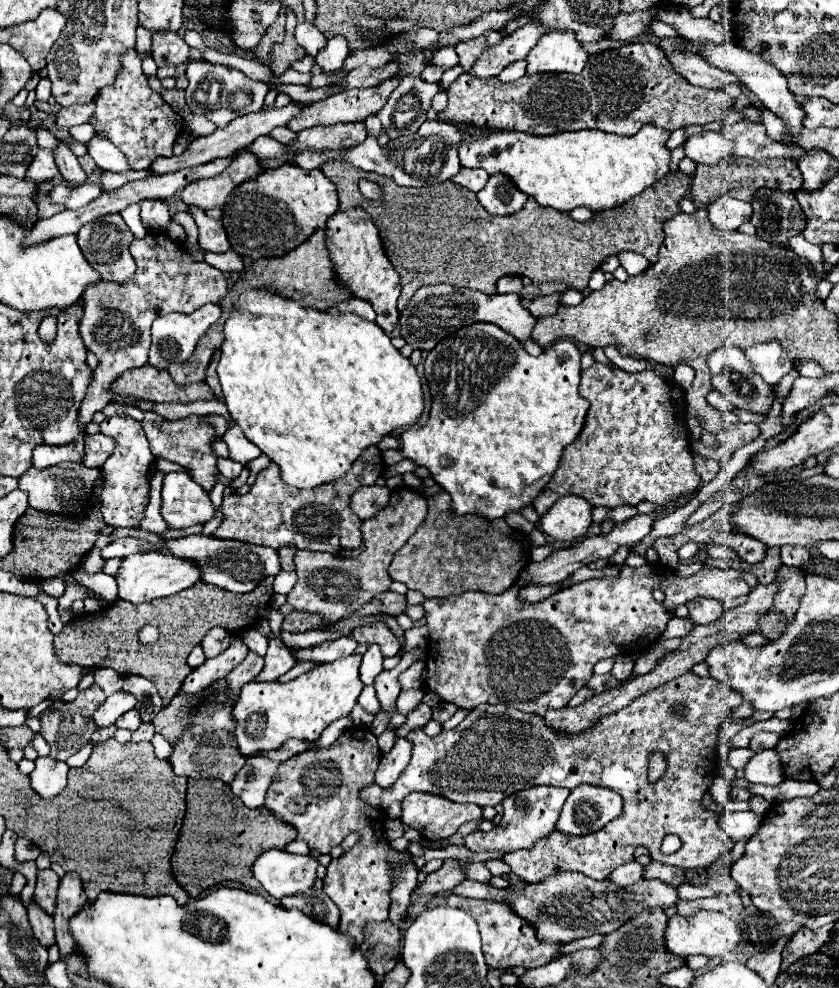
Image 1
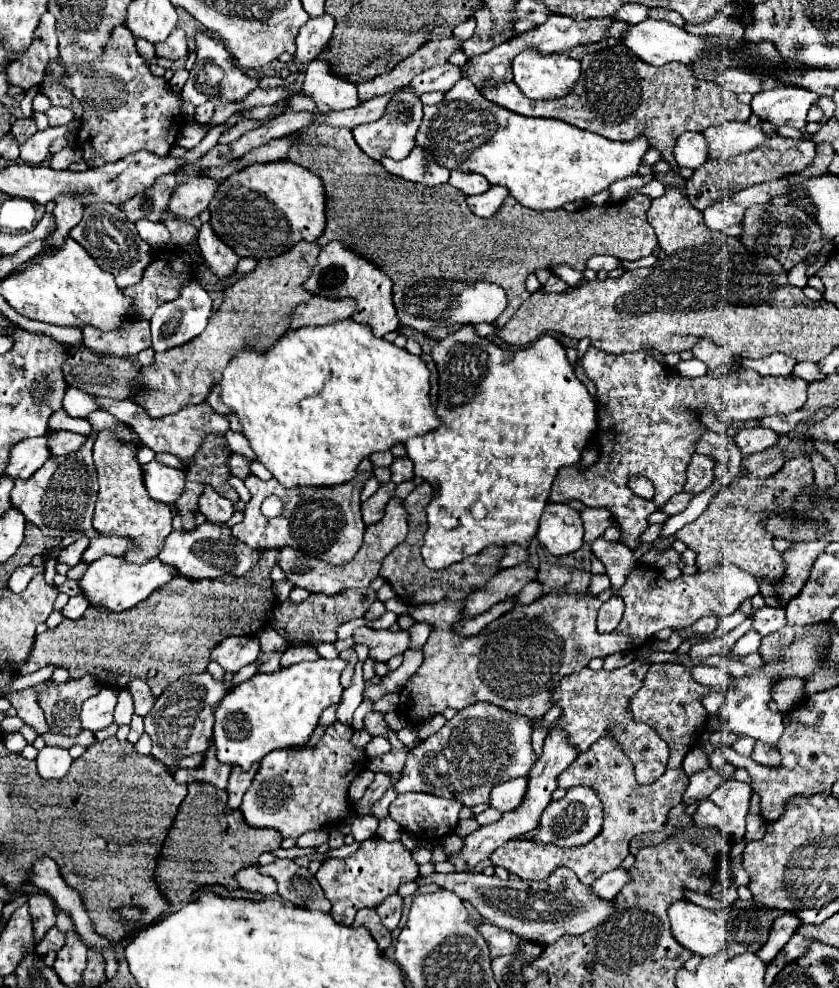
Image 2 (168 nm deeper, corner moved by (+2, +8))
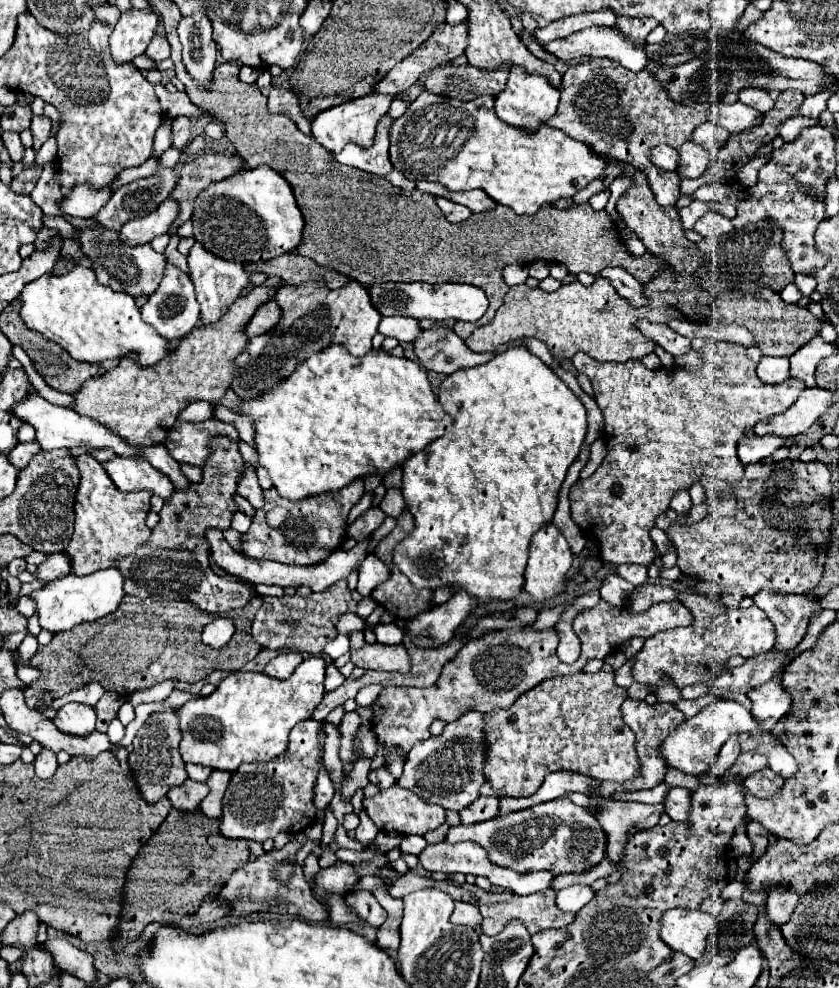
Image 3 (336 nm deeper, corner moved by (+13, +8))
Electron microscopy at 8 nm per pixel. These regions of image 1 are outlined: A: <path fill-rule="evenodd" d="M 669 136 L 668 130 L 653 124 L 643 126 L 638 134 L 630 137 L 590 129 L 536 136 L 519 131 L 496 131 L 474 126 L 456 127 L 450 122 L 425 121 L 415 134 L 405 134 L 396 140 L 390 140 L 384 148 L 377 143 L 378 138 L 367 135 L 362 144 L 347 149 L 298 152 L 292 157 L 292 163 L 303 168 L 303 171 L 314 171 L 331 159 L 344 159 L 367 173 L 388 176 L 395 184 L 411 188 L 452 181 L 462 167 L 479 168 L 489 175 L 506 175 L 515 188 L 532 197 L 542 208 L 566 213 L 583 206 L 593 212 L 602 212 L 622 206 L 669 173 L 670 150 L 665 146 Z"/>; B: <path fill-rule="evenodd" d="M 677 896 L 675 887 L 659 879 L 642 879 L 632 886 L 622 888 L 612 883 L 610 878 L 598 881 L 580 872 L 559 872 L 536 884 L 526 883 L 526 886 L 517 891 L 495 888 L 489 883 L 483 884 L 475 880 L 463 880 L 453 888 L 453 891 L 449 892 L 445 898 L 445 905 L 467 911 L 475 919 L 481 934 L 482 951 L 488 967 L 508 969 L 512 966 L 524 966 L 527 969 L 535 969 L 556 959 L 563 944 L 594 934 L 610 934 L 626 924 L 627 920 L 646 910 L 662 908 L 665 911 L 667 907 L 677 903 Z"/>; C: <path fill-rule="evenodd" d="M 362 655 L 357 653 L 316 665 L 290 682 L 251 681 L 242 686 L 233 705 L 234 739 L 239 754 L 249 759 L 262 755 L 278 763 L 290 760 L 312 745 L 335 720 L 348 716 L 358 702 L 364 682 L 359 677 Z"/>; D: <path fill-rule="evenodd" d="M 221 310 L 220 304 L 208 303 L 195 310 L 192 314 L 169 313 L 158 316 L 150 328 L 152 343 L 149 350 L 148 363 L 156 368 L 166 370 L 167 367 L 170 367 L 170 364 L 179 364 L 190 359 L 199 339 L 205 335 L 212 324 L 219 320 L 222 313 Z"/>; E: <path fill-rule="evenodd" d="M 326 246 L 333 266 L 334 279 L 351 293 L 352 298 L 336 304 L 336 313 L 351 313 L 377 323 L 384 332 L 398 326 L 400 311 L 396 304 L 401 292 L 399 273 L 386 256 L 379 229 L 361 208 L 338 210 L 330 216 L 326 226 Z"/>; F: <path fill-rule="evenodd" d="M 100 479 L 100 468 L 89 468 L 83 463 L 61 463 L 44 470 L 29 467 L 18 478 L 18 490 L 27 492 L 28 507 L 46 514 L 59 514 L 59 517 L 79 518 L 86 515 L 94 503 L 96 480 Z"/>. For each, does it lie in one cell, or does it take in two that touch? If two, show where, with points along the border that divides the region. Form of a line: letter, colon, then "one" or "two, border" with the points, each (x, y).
A: two, border (458, 127), (462, 141), (457, 149), (457, 157), (462, 166)
B: two, border (451, 893), (459, 896), (504, 902), (534, 929), (534, 934), (540, 940), (561, 945)
C: two, border (311, 743), (307, 740), (289, 738), (278, 749), (263, 753)
D: one
E: two, border (352, 297), (360, 297), (370, 304), (376, 314), (374, 320)
F: one

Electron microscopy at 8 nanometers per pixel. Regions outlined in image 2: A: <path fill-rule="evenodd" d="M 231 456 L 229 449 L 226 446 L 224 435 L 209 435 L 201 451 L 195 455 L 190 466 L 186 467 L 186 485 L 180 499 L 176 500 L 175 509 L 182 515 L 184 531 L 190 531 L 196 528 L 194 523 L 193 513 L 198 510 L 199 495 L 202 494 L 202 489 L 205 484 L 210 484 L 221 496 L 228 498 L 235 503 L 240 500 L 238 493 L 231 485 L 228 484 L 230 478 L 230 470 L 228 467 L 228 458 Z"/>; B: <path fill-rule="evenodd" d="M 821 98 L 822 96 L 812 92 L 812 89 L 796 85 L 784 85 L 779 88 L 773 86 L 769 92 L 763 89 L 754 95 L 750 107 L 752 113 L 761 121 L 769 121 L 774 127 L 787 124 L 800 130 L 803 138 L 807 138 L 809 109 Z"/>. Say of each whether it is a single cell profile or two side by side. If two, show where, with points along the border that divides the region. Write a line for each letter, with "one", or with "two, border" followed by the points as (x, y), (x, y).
A: one
B: one

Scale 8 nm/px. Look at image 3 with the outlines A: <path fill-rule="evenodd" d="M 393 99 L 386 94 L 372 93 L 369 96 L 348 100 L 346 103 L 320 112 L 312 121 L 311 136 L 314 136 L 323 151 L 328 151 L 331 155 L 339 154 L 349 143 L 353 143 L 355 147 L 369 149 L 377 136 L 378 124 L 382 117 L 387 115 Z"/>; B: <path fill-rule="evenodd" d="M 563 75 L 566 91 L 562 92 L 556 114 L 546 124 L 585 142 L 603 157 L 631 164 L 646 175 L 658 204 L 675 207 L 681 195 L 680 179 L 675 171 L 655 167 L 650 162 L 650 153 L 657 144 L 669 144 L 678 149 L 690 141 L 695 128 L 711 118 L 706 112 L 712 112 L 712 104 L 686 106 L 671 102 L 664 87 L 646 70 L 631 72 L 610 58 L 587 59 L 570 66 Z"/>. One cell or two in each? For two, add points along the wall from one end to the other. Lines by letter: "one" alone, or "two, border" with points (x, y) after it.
A: one
B: one

